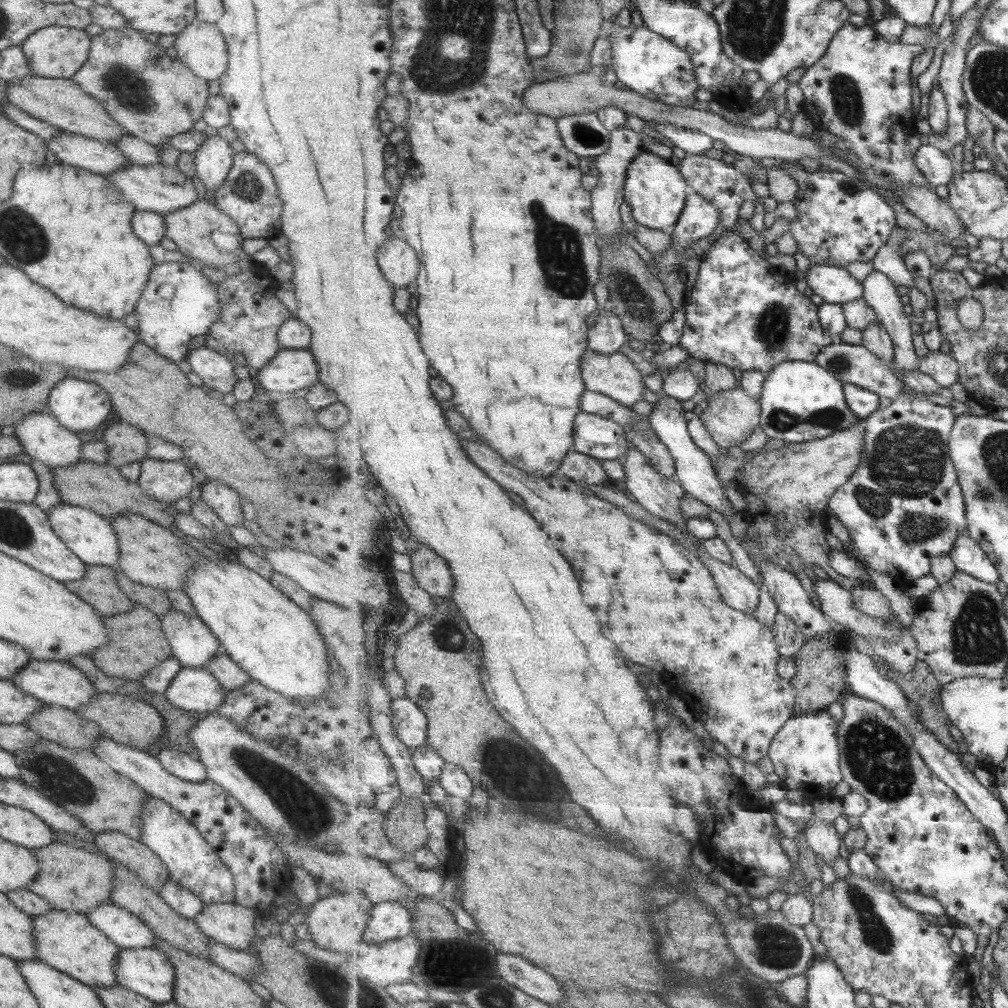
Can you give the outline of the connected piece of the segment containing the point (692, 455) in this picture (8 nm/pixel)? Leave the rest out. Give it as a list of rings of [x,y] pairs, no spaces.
[[[661,391],[661,398],[653,405],[653,410],[648,416],[652,424],[651,427],[663,441],[663,444],[667,445],[675,459],[674,466],[677,480],[687,493],[710,506],[712,510],[720,512],[721,515],[731,515],[729,510],[731,502],[727,499],[727,494],[725,494],[725,489],[721,484],[722,480],[718,477],[711,457],[700,450],[699,446],[693,442],[693,438],[687,430],[687,418],[685,418],[685,411],[683,411],[680,400]]]

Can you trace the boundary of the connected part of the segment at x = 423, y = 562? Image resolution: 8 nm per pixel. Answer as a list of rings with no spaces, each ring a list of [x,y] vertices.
[[[418,543],[411,563],[414,578],[429,595],[449,598],[455,592],[455,577],[448,562],[427,545]]]

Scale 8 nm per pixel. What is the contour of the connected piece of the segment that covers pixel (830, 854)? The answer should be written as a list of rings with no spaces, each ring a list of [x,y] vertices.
[[[808,815],[807,825],[810,826],[806,830],[809,844],[814,848],[819,858],[832,867],[841,852],[839,832],[835,830],[833,823],[817,819],[812,815]]]

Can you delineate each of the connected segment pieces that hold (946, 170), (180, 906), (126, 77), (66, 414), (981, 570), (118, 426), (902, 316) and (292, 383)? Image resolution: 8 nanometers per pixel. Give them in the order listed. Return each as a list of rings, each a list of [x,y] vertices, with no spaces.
[[[921,145],[915,151],[914,161],[933,190],[937,186],[949,186],[955,178],[954,161],[935,145]]]
[[[165,879],[157,893],[178,915],[191,920],[204,905],[192,892],[171,879]]]
[[[129,26],[103,29],[101,34],[91,36],[87,59],[71,80],[101,104],[126,134],[157,148],[164,147],[172,136],[189,131],[201,119],[210,95],[205,80],[191,74],[179,59],[167,57],[165,49],[144,40],[140,31]]]
[[[62,378],[49,391],[46,411],[53,415],[61,426],[78,434],[82,430],[94,431],[97,426],[103,425],[103,420],[111,409],[109,395],[98,384],[77,378]]]
[[[968,531],[961,532],[949,556],[959,571],[969,573],[989,584],[997,584],[1000,581],[1000,574],[993,560],[987,556],[975,539],[971,538]]]
[[[119,420],[104,429],[102,435],[106,446],[107,463],[119,468],[146,457],[147,434]]]
[[[874,268],[869,273],[864,284],[864,299],[875,309],[878,314],[879,320],[885,326],[885,330],[889,332],[894,342],[895,360],[898,364],[898,369],[904,373],[918,368],[921,358],[915,354],[915,346],[913,346],[913,328],[911,328],[912,318],[905,312],[901,296],[897,292],[897,285],[894,280],[891,280],[887,274]]]
[[[281,349],[256,373],[256,382],[269,393],[293,393],[318,382],[318,368],[309,349]]]

